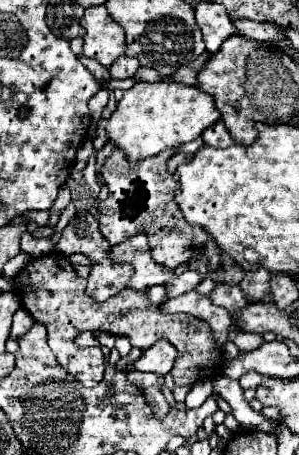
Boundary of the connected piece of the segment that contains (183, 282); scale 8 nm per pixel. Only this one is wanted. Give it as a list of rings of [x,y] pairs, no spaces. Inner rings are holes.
[[[187,270],[187,272],[183,272],[181,276],[175,276],[175,280],[173,280],[171,284],[165,284],[167,296],[169,296],[169,298],[181,296],[181,294],[185,294],[185,292],[193,290],[193,288],[195,288],[195,286],[197,286],[201,280],[203,280],[203,278],[201,278],[197,272]]]

